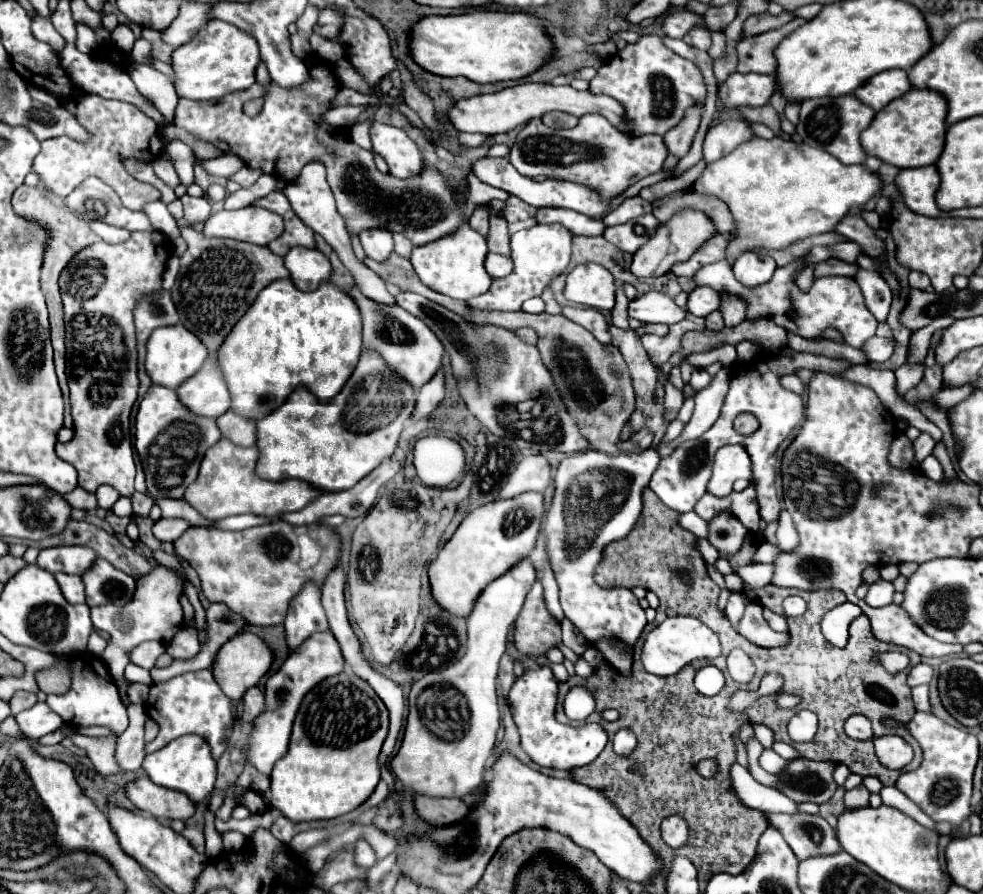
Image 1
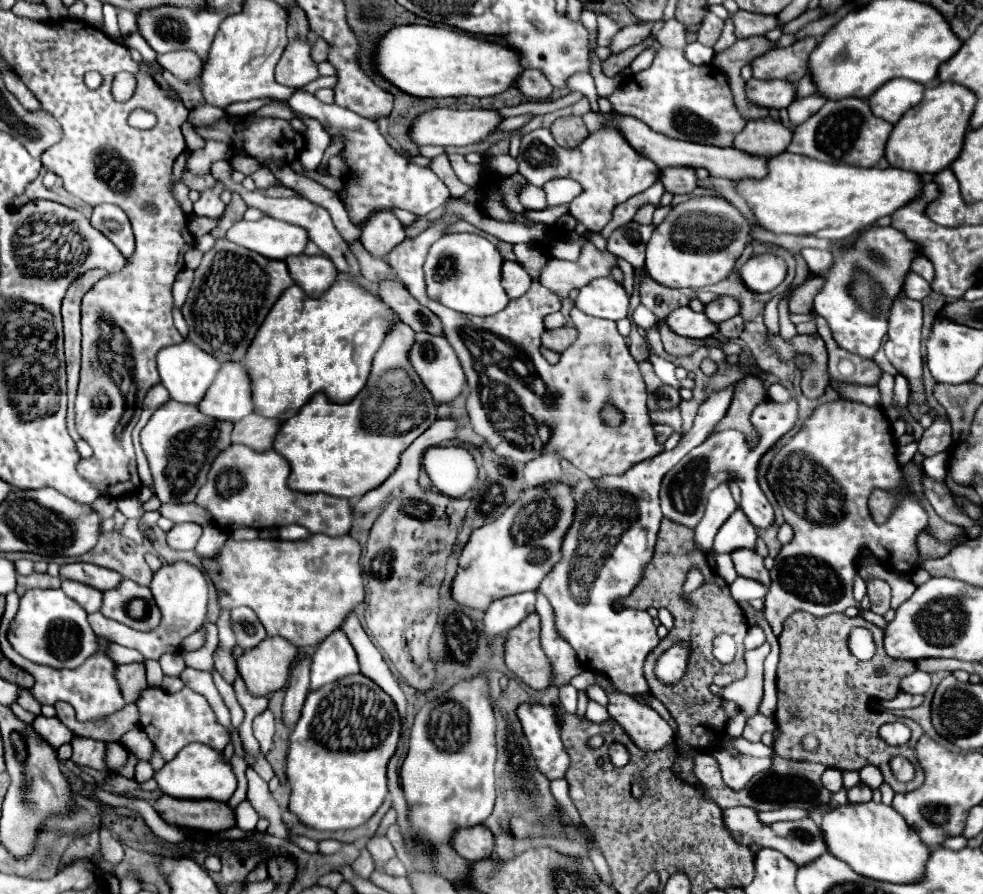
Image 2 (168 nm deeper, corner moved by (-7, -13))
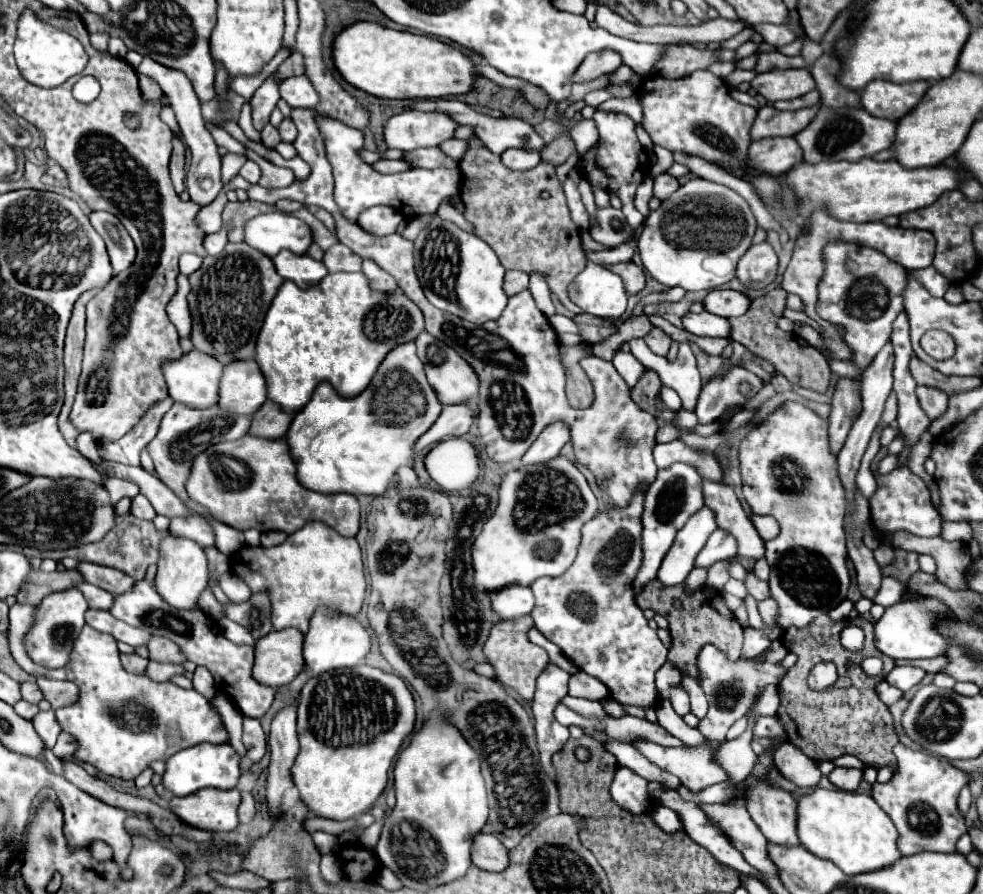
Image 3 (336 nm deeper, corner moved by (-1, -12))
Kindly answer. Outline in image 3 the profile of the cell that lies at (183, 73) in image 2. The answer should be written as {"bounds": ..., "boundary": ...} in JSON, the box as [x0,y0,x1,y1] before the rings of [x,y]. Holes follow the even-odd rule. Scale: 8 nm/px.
{"bounds":[138,57,222,205],"boundary":[[[144,57],[142,63],[138,65],[140,73],[156,79],[168,99],[168,105],[172,105],[174,113],[176,113],[176,119],[180,123],[180,129],[182,129],[182,137],[184,137],[184,143],[190,147],[192,151],[192,165],[190,165],[190,171],[188,171],[188,177],[186,177],[186,189],[190,193],[190,199],[196,203],[196,205],[208,205],[216,199],[216,195],[222,191],[222,181],[220,181],[220,155],[218,155],[218,147],[210,135],[210,131],[206,129],[206,121],[202,119],[200,115],[200,101],[196,97],[196,91],[190,83],[190,79],[178,71],[178,69],[170,69],[162,63],[156,63],[154,59],[148,59]]]}

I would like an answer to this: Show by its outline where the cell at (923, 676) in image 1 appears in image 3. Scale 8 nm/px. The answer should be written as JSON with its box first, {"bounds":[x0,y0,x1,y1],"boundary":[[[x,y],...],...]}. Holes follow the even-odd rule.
{"bounds":[886,665,926,691],"boundary":[[[904,665],[904,667],[894,667],[888,675],[886,681],[902,691],[908,691],[912,687],[916,687],[922,679],[924,679],[926,671],[920,667],[912,667],[912,665]]]}

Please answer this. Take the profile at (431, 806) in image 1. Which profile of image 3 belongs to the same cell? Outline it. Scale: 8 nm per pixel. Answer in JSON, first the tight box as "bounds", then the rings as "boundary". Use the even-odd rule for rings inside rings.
{"bounds":[470,833,508,871],"boundary":[[[490,833],[474,835],[470,855],[472,855],[472,863],[478,869],[486,869],[486,871],[502,871],[508,863],[506,847],[502,847],[502,843]]]}

